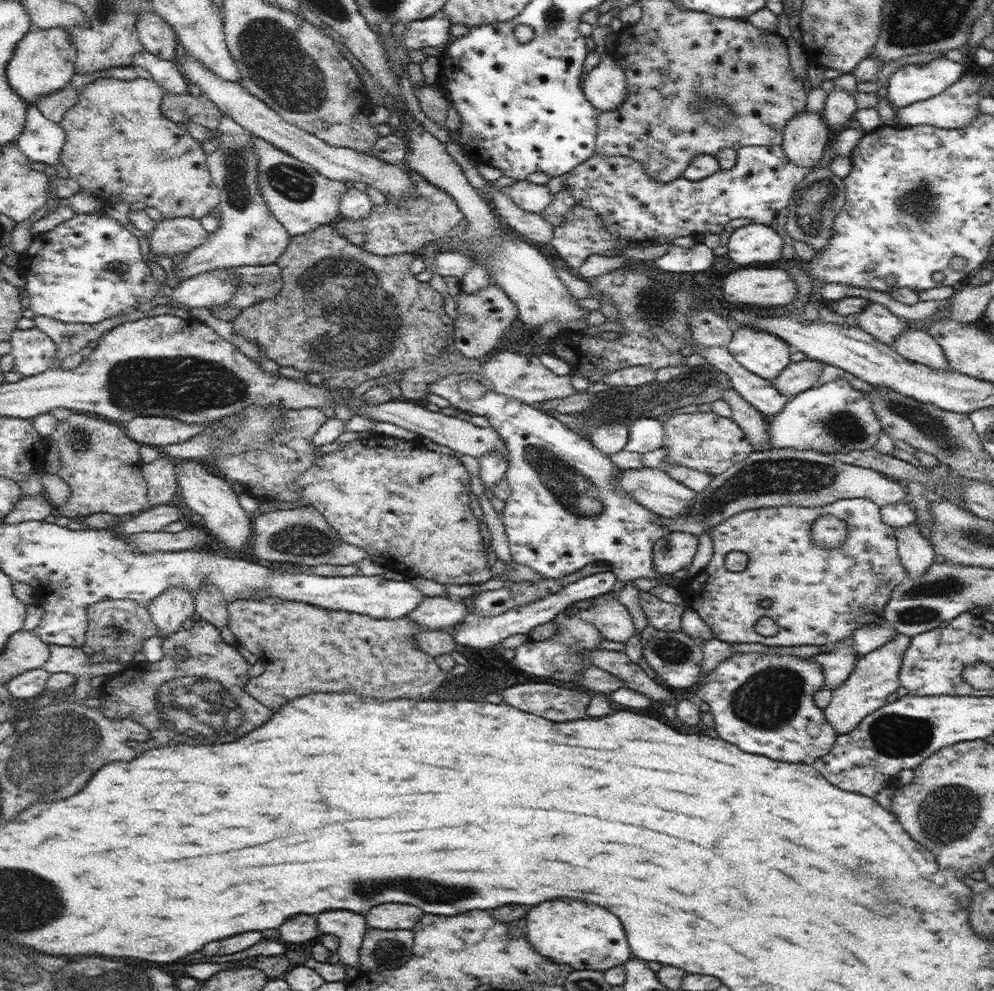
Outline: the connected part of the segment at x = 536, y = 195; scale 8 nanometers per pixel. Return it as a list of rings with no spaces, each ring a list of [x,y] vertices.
[[[519,180],[519,182],[511,182],[509,188],[501,188],[511,202],[531,214],[541,214],[545,208],[549,208],[553,194],[547,190],[547,186],[537,186],[537,184],[529,184],[527,180]]]

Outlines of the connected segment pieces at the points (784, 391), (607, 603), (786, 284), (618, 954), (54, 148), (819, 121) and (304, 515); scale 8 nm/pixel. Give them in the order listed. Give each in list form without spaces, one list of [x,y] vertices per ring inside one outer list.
[[[801,360],[801,362],[791,362],[775,380],[771,380],[771,384],[775,386],[775,390],[789,400],[793,400],[797,394],[805,392],[807,388],[815,386],[821,370],[823,370],[823,362],[819,360]]]
[[[603,594],[587,610],[577,612],[583,622],[593,624],[605,640],[625,644],[633,636],[633,622],[627,610],[615,600],[615,594]]]
[[[747,266],[721,278],[719,292],[735,306],[757,306],[757,308],[779,308],[791,304],[795,298],[795,284],[787,270],[769,266]]]
[[[545,900],[537,906],[531,906],[525,914],[525,934],[529,944],[545,958],[551,958],[557,964],[571,966],[575,970],[597,970],[605,972],[613,966],[623,966],[631,952],[627,948],[623,930],[615,914],[609,914],[601,906],[567,902],[567,900]]]
[[[39,106],[29,108],[29,122],[23,136],[17,140],[19,148],[33,162],[43,162],[47,166],[59,166],[63,148],[67,144],[67,132],[61,124],[49,120]]]
[[[803,110],[783,130],[783,154],[799,168],[815,168],[823,158],[823,152],[831,140],[829,128],[821,114],[809,114]]]
[[[301,506],[295,510],[275,510],[265,514],[255,514],[253,522],[253,534],[251,534],[251,554],[259,560],[269,562],[291,562],[293,566],[347,566],[347,564],[359,564],[361,560],[367,560],[369,554],[353,544],[347,544],[339,538],[335,530],[327,524],[321,512],[317,512],[313,506]]]

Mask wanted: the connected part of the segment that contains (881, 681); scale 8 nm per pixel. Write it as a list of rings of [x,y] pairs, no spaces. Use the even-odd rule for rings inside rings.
[[[895,634],[893,638],[895,640],[885,642],[885,646],[879,646],[869,656],[857,658],[849,678],[837,690],[833,690],[831,702],[823,710],[823,716],[825,716],[825,722],[829,722],[829,726],[835,728],[837,736],[849,734],[853,728],[857,728],[867,714],[873,714],[875,710],[885,706],[887,704],[885,698],[893,692],[897,692],[897,688],[901,686],[899,684],[899,666],[901,666],[903,652],[907,652],[907,648],[911,644],[911,638],[905,634]]]

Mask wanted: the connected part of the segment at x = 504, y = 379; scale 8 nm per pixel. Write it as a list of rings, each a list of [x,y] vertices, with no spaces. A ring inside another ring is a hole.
[[[501,352],[495,354],[491,360],[481,364],[481,372],[485,378],[491,380],[491,386],[497,394],[505,394],[509,398],[517,398],[529,406],[545,402],[545,400],[555,400],[555,398],[567,398],[573,396],[577,390],[571,388],[569,384],[569,374],[567,376],[557,376],[549,368],[543,366],[543,362],[535,356],[519,356],[513,352]]]

